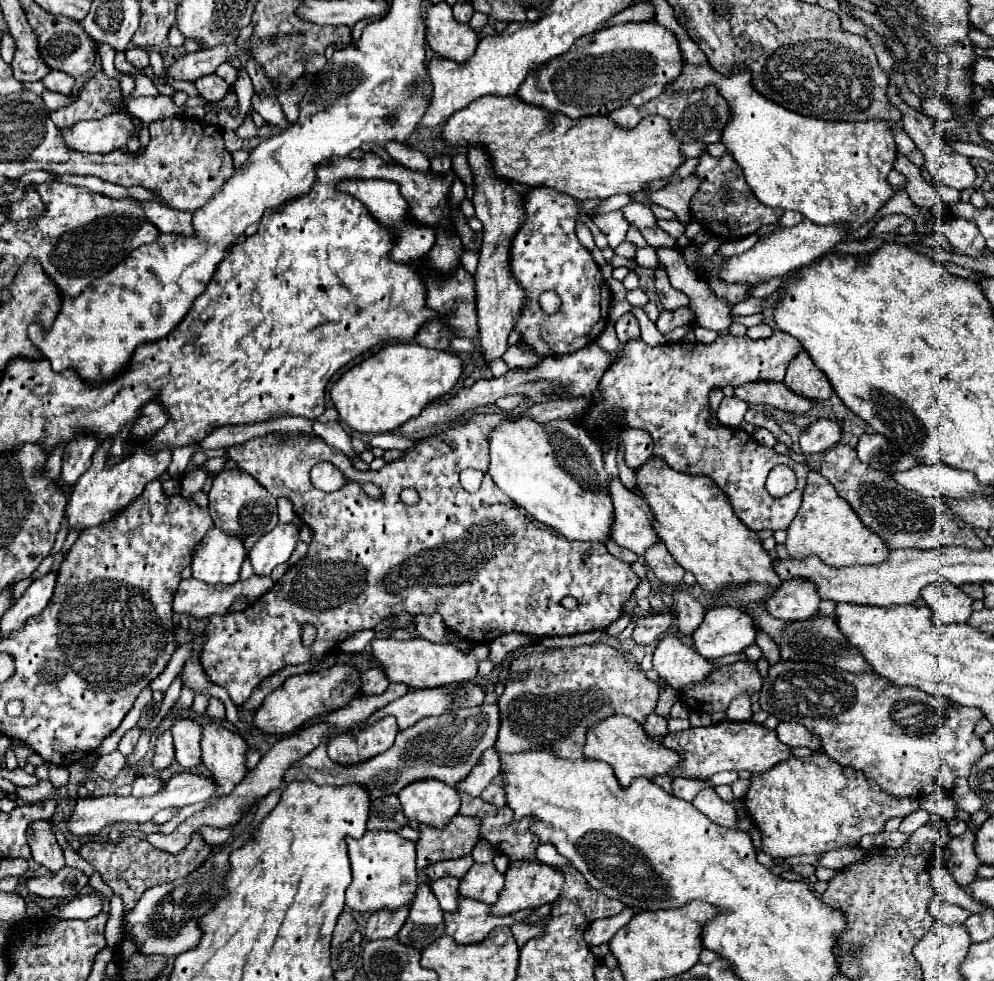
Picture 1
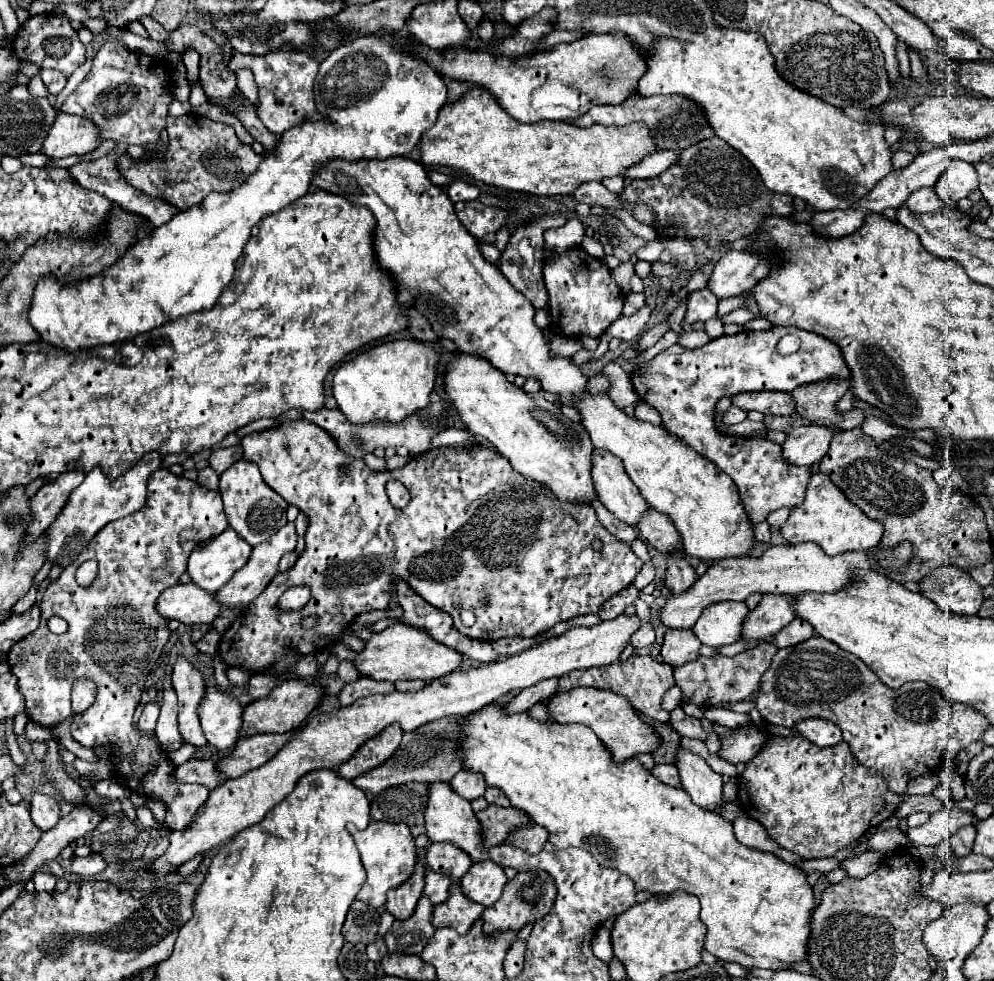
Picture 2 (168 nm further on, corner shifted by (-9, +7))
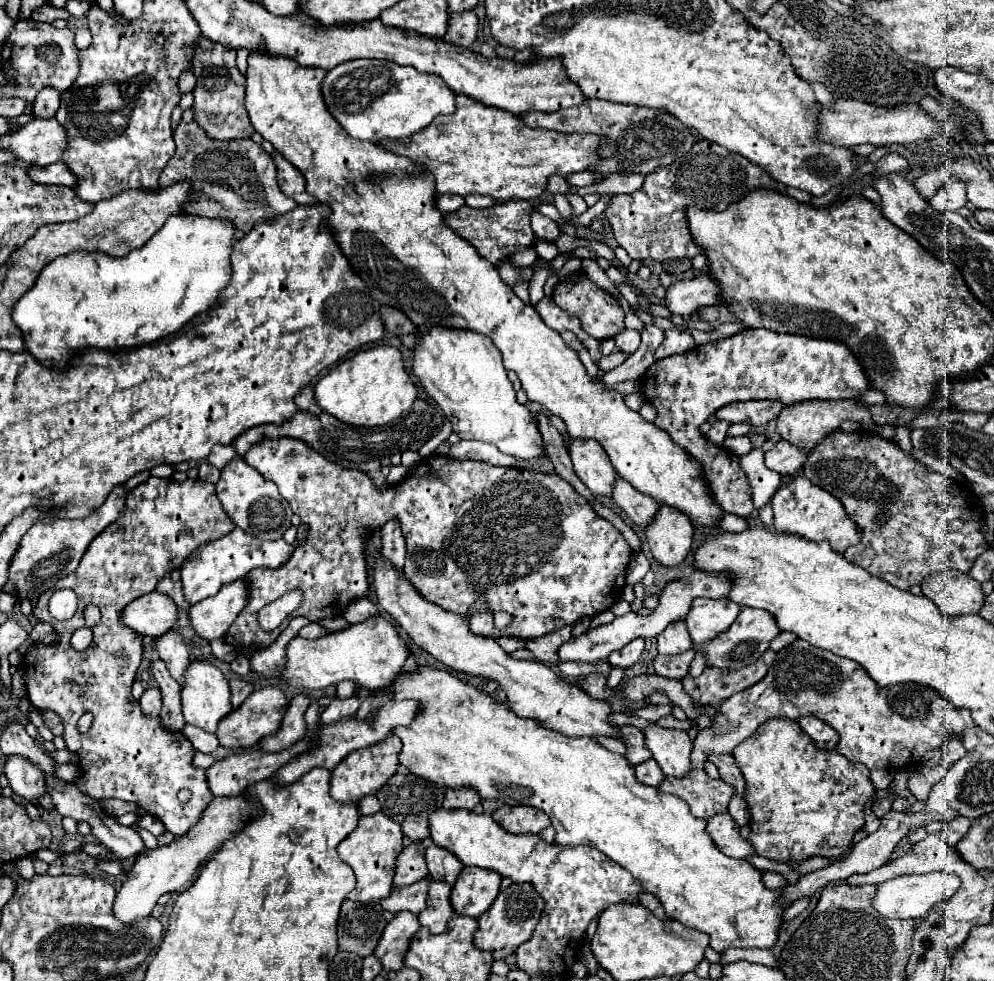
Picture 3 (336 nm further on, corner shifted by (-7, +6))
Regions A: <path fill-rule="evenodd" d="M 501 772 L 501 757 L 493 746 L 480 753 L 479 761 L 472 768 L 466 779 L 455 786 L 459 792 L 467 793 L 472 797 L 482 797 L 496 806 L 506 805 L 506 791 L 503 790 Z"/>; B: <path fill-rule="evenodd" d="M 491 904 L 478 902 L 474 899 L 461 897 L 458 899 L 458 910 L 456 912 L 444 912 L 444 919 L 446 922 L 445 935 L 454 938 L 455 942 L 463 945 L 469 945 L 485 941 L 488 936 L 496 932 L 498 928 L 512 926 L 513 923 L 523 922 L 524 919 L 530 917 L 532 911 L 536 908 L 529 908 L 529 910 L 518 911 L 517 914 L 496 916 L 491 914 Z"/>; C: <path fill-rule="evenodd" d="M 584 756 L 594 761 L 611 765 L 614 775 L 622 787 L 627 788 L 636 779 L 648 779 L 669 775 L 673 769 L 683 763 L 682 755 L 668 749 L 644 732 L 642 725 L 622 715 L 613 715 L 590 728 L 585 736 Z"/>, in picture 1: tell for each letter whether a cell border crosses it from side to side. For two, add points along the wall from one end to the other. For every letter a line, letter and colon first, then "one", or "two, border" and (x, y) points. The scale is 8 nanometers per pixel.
A: two, border (500, 771), (497, 777), (479, 796)
B: one
C: one

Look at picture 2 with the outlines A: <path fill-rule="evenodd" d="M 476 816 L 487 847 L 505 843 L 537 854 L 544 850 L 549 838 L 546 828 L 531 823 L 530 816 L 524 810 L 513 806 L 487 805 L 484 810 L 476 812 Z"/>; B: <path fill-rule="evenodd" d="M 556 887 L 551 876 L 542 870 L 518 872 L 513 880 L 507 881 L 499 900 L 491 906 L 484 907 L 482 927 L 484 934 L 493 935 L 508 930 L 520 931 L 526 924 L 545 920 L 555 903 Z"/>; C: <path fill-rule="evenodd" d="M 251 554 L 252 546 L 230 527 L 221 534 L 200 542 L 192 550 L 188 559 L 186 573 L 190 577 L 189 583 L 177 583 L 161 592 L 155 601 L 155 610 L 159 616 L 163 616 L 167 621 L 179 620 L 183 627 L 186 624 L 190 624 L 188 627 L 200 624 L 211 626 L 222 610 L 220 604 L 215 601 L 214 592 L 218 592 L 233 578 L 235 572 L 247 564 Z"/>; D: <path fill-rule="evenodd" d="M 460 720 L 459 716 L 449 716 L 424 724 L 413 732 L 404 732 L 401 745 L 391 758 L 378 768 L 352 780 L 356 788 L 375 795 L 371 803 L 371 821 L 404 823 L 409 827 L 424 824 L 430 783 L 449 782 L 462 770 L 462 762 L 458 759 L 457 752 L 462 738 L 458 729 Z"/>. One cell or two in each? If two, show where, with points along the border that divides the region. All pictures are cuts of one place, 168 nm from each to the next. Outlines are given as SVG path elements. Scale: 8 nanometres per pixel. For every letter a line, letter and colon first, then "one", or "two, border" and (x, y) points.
A: two, border (531, 823), (519, 826), (505, 842)
B: one
C: two, border (190, 581), (196, 586), (213, 593)
D: two, border (429, 783), (408, 781), (387, 787), (375, 795)

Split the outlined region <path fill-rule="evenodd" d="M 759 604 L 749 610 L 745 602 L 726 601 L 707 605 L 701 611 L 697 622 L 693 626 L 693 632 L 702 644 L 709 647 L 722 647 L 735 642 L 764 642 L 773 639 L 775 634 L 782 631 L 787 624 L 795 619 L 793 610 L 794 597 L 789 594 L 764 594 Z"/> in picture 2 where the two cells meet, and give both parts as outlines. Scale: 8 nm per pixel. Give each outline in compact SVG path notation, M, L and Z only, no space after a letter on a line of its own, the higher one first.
M768 593L760 601L744 619L739 641L761 643L773 639L796 617L792 595Z
M745 602L710 604L701 611L692 629L702 644L717 649L739 641L743 621L748 613L749 608Z

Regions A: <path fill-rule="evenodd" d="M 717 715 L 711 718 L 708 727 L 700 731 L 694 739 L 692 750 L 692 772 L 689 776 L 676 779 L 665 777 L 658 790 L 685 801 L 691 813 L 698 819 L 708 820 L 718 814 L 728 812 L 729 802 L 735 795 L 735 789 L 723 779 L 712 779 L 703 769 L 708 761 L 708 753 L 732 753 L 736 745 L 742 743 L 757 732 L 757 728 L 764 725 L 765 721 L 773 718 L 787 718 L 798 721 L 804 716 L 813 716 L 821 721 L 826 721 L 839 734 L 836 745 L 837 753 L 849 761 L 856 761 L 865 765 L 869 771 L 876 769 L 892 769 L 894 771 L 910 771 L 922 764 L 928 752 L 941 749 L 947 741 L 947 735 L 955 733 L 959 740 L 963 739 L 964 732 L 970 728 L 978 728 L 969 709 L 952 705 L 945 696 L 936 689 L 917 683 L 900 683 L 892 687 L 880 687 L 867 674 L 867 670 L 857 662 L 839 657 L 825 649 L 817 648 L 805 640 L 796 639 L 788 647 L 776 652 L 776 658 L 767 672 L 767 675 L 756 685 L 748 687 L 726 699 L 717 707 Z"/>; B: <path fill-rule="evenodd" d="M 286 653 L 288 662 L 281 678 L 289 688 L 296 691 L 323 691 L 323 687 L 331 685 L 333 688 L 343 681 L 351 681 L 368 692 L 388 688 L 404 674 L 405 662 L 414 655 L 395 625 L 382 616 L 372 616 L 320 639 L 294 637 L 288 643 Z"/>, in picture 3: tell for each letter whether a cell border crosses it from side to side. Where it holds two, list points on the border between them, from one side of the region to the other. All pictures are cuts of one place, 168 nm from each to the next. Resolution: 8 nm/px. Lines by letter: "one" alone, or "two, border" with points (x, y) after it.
A: one
B: one

